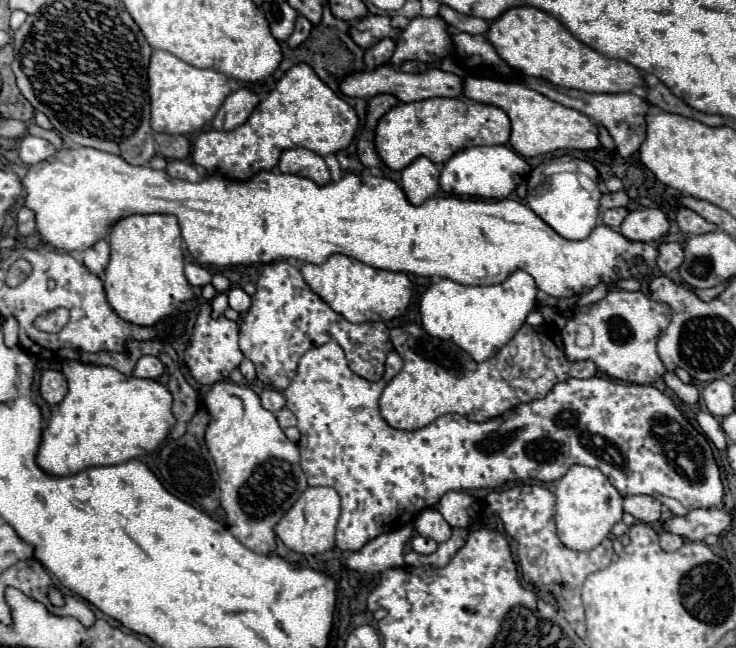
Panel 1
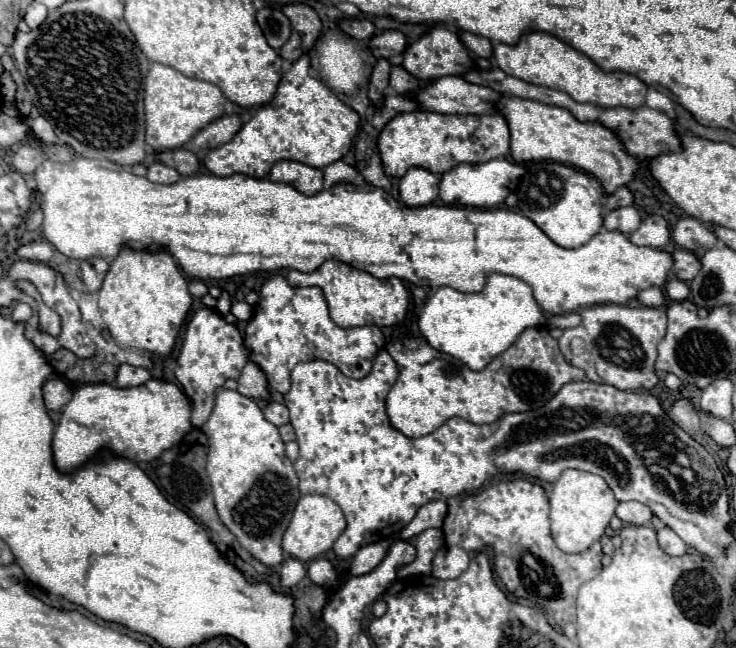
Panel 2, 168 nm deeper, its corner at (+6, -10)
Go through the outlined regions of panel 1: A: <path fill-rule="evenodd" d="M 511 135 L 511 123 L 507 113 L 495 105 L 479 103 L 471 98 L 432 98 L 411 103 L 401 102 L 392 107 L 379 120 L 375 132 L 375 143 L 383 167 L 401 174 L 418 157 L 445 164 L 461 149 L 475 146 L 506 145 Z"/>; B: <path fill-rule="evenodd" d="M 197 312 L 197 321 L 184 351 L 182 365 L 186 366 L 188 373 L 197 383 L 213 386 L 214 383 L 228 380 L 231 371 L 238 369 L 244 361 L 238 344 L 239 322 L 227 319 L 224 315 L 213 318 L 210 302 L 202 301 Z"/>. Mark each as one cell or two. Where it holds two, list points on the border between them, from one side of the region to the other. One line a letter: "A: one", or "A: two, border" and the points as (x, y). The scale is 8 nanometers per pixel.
A: one
B: one

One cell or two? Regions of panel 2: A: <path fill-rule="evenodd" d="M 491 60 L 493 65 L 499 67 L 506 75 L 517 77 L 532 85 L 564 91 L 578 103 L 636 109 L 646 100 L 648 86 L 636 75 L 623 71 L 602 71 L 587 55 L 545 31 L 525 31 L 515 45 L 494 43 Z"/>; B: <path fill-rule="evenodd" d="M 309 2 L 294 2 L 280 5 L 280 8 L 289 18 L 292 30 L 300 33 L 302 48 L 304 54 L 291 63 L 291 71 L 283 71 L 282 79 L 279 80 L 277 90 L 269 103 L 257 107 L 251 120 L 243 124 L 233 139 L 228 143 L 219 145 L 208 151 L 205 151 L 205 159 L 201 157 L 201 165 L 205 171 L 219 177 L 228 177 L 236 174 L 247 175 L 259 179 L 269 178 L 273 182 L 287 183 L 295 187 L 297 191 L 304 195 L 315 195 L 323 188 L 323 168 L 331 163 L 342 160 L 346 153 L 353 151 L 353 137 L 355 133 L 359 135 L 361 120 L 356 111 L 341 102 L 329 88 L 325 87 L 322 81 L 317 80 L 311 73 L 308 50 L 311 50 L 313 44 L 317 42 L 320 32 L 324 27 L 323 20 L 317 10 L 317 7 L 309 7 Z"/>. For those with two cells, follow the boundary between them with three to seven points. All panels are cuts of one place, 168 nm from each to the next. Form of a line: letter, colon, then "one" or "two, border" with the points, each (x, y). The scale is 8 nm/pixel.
A: one
B: two, border (321, 170), (304, 162), (281, 159), (270, 169), (268, 177)

